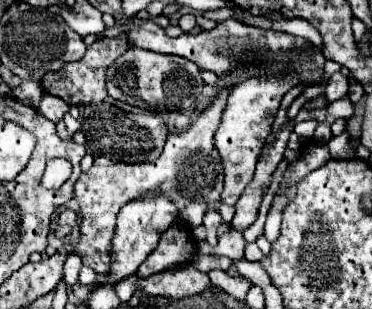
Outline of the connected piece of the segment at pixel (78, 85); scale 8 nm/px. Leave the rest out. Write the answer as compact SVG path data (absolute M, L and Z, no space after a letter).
M117 36L117 38L105 38L101 42L93 42L93 46L87 48L85 52L85 58L69 64L69 66L63 66L61 70L53 72L53 74L45 74L45 78L41 80L41 86L47 94L53 94L53 96L59 96L63 98L67 104L91 104L91 102L101 102L105 100L109 94L107 94L107 86L105 86L105 70L115 62L115 58L119 58L125 50L127 50L127 42L125 42L125 36Z

